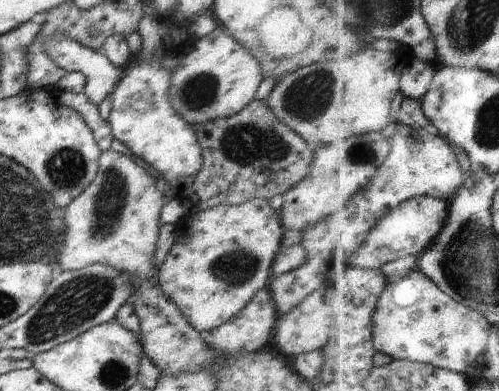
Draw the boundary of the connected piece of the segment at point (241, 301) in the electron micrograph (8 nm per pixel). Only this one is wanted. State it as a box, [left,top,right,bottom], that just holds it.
[157,198,284,334]

